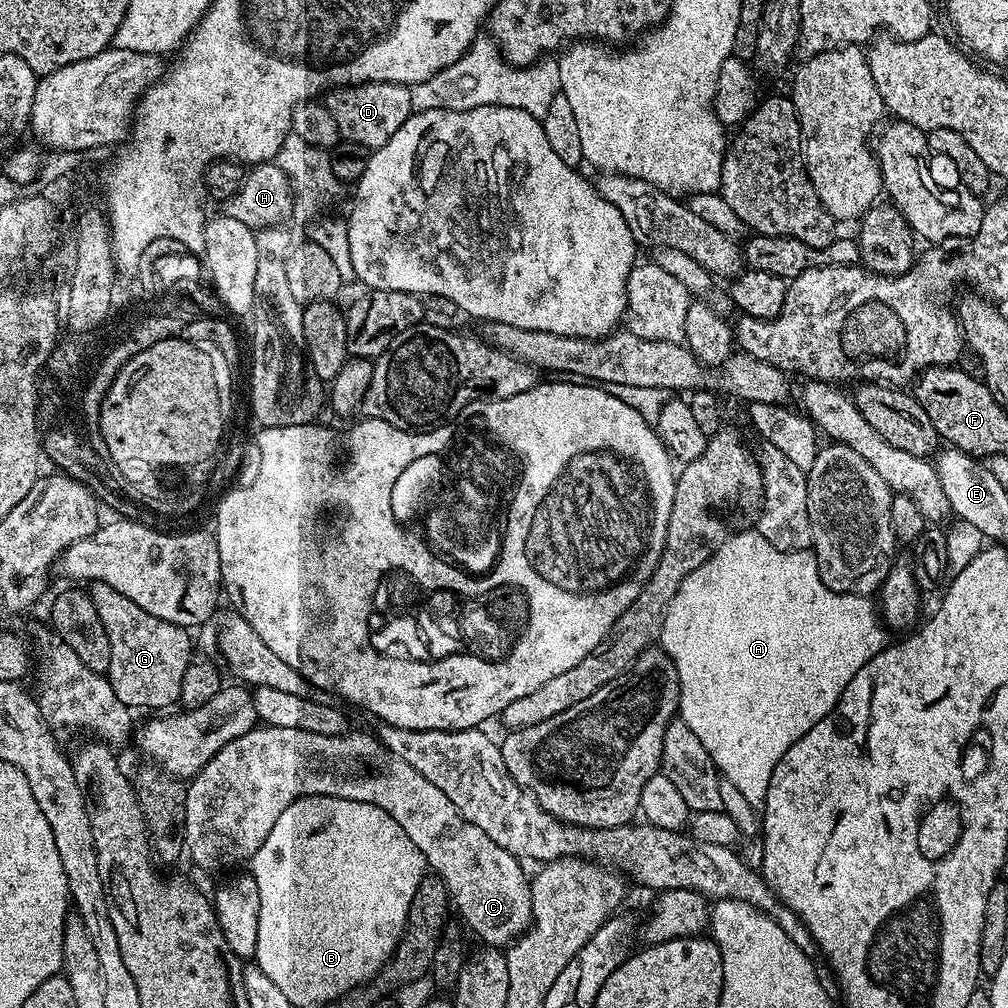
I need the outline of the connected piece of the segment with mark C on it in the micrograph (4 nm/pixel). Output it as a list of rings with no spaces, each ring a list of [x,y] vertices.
[[[265,724],[250,729],[246,734],[242,734],[238,738],[232,739],[226,746],[219,748],[208,760],[208,765],[206,765],[198,775],[191,777],[185,794],[185,818],[182,827],[183,847],[186,849],[187,855],[192,855],[193,862],[200,868],[228,868],[231,864],[242,863],[243,860],[251,861],[262,846],[262,842],[266,842],[266,838],[271,836],[272,831],[274,830],[274,822],[278,822],[278,818],[281,817],[282,813],[288,811],[288,807],[290,807],[294,801],[303,799],[305,796],[336,796],[350,798],[353,803],[374,805],[379,811],[390,814],[390,816],[398,822],[398,826],[401,826],[402,830],[406,831],[406,836],[414,842],[414,846],[418,847],[419,852],[424,856],[424,861],[427,864],[427,867],[447,884],[449,893],[451,893],[455,899],[456,896],[460,899],[461,906],[465,908],[465,922],[468,923],[482,939],[484,939],[481,941],[483,941],[485,945],[511,945],[513,941],[527,931],[529,925],[532,923],[532,889],[530,887],[529,877],[524,877],[524,872],[520,869],[520,865],[522,865],[521,861],[504,850],[502,846],[498,846],[497,842],[492,842],[477,826],[472,825],[466,818],[462,818],[462,814],[455,809],[454,803],[450,802],[450,799],[446,798],[446,795],[430,782],[430,780],[426,779],[426,777],[420,774],[418,770],[413,768],[413,766],[410,766],[410,764],[406,764],[406,762],[392,758],[389,759],[390,762],[386,763],[381,770],[368,772],[366,774],[348,774],[344,778],[338,780],[338,768],[354,766],[357,762],[362,761],[364,757],[374,758],[379,752],[382,752],[382,745],[373,733],[370,735],[366,732],[349,730],[347,733],[340,736],[324,736],[324,734],[310,733],[309,731],[298,727],[282,728],[272,727]]]

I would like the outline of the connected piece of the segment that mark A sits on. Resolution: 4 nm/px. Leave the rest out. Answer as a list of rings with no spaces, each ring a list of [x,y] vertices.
[[[749,530],[749,532],[733,531],[727,538],[720,540],[718,547],[711,553],[711,556],[704,564],[698,566],[696,570],[691,572],[688,577],[682,582],[679,590],[674,594],[673,600],[669,603],[665,610],[664,630],[659,638],[659,647],[663,648],[664,653],[671,658],[676,664],[678,670],[678,678],[680,679],[680,706],[678,709],[679,719],[686,722],[686,726],[690,726],[690,730],[694,730],[694,734],[698,734],[698,742],[702,742],[702,746],[706,746],[706,750],[710,754],[710,758],[716,763],[720,774],[728,778],[730,782],[734,782],[738,786],[739,793],[750,802],[750,806],[757,810],[763,809],[764,799],[766,794],[770,792],[770,780],[774,774],[774,770],[778,766],[778,762],[782,762],[782,758],[786,754],[786,750],[790,750],[790,746],[794,746],[794,742],[803,740],[807,736],[808,731],[816,725],[822,718],[832,715],[832,707],[840,700],[841,694],[846,690],[846,686],[851,684],[855,676],[860,675],[862,669],[866,666],[866,662],[870,662],[870,658],[874,658],[884,648],[887,648],[890,643],[890,637],[884,633],[885,625],[882,623],[881,617],[872,613],[872,608],[866,602],[865,597],[858,596],[854,592],[835,592],[830,590],[830,586],[826,586],[820,577],[818,570],[818,562],[816,561],[815,551],[812,550],[793,550],[791,552],[783,552],[780,548],[775,548],[770,542],[766,542],[766,538],[761,532]]]

